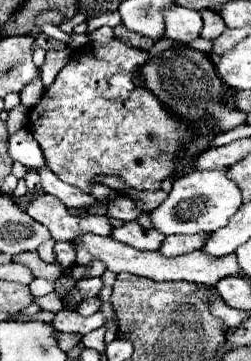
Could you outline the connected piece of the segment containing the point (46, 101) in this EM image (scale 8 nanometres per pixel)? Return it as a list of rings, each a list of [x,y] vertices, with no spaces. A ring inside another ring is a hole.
[[[113,38],[107,46],[93,46],[87,44],[73,52],[71,60],[65,64],[65,68],[57,74],[55,82],[45,90],[41,102],[31,108],[29,112],[29,130],[33,138],[43,148],[47,166],[67,184],[79,186],[83,192],[87,192],[87,186],[93,182],[97,174],[117,174],[121,176],[129,186],[137,190],[159,190],[161,180],[169,178],[175,170],[175,150],[191,138],[191,130],[187,130],[181,122],[177,122],[169,112],[163,108],[155,96],[143,88],[135,86],[129,92],[127,100],[109,100],[103,96],[109,88],[109,78],[119,72],[137,72],[147,62],[147,52],[131,48],[123,44],[121,40]]]

